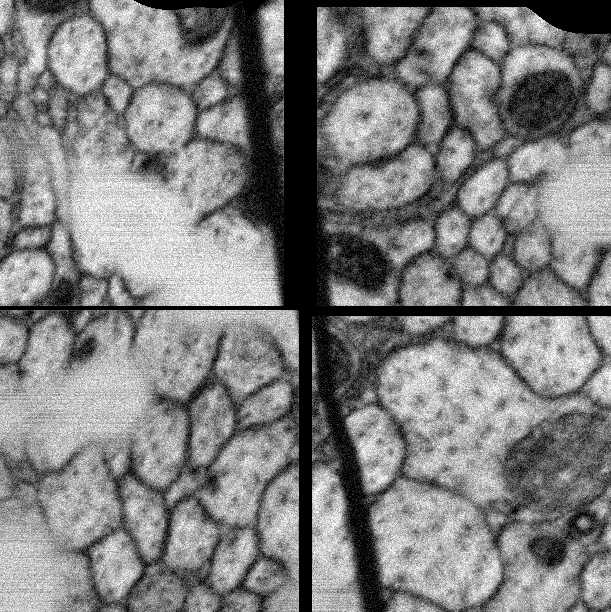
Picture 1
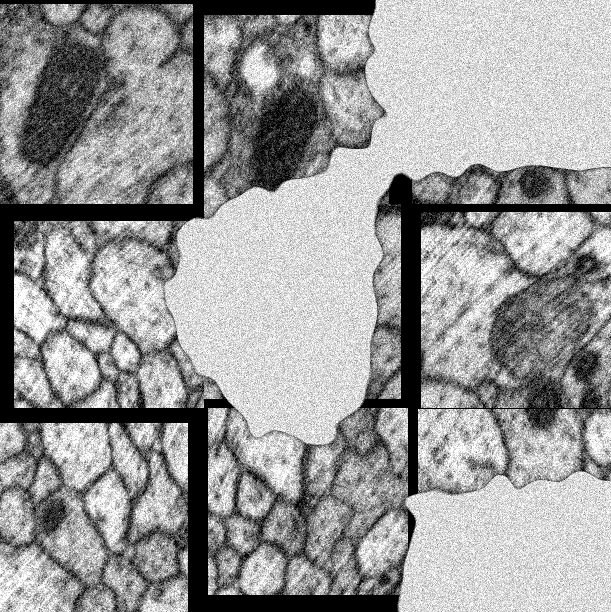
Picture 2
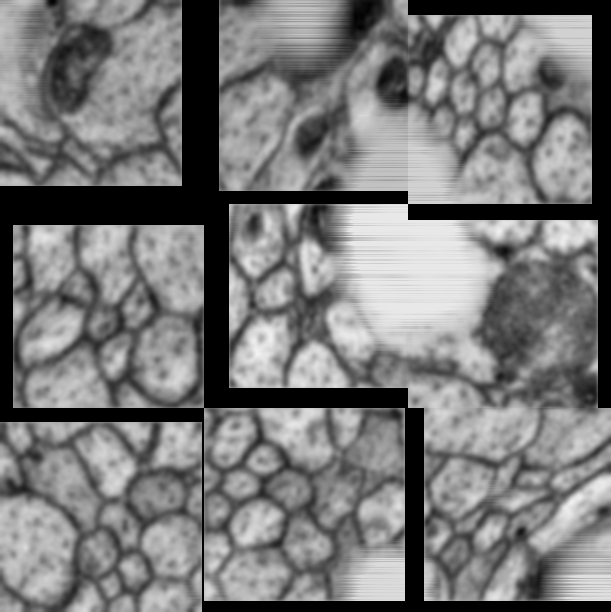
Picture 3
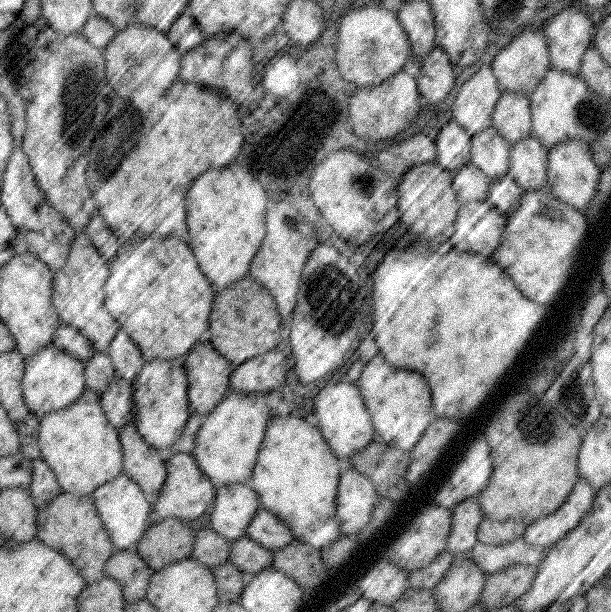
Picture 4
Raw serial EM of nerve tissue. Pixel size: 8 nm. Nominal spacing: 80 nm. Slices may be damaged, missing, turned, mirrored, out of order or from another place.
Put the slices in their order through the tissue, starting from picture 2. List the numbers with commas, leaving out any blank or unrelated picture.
2, 4, 3, 1

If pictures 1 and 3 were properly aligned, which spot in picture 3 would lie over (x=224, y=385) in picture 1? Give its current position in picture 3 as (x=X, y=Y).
(x=237, y=270)

